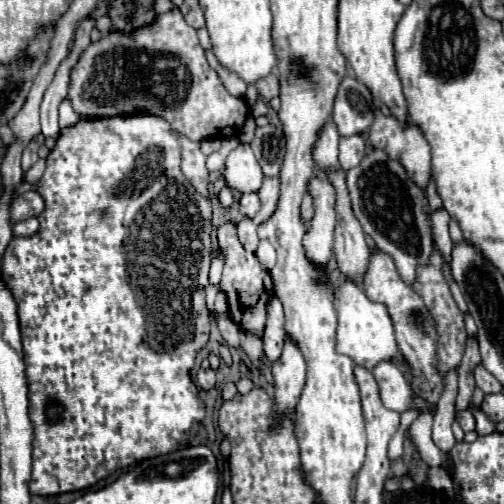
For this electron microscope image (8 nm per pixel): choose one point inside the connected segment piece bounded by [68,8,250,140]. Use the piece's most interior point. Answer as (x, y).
(165, 70)

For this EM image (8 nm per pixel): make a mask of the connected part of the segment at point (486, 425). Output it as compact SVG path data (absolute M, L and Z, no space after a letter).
M470 402L468 410L470 410L470 412L474 414L474 418L476 418L476 432L478 432L478 434L492 434L492 432L496 432L496 424L494 424L478 406L474 406L474 404Z

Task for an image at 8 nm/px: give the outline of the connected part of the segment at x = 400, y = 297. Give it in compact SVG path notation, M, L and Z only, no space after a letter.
M384 252L370 256L370 268L368 274L364 276L364 292L372 302L380 302L388 308L388 314L394 324L398 350L402 352L406 364L412 368L412 388L416 390L416 394L436 404L440 394L444 392L444 374L438 370L438 360L436 360L436 348L440 336L436 330L436 322L430 310L426 308L424 300L412 288L404 286L392 258Z

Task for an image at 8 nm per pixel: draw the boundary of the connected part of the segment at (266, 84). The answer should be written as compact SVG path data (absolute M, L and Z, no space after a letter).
M268 74L266 78L260 78L260 80L256 82L256 86L258 86L260 96L262 96L266 102L268 102L270 98L274 98L274 96L280 94L280 78L278 78L276 74Z

